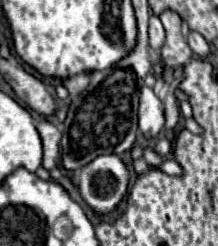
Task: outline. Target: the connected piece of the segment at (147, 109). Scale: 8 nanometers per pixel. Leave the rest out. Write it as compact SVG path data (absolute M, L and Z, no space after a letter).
M150 87L140 89L140 107L138 107L138 127L146 139L160 135L164 127L164 105L154 95Z

